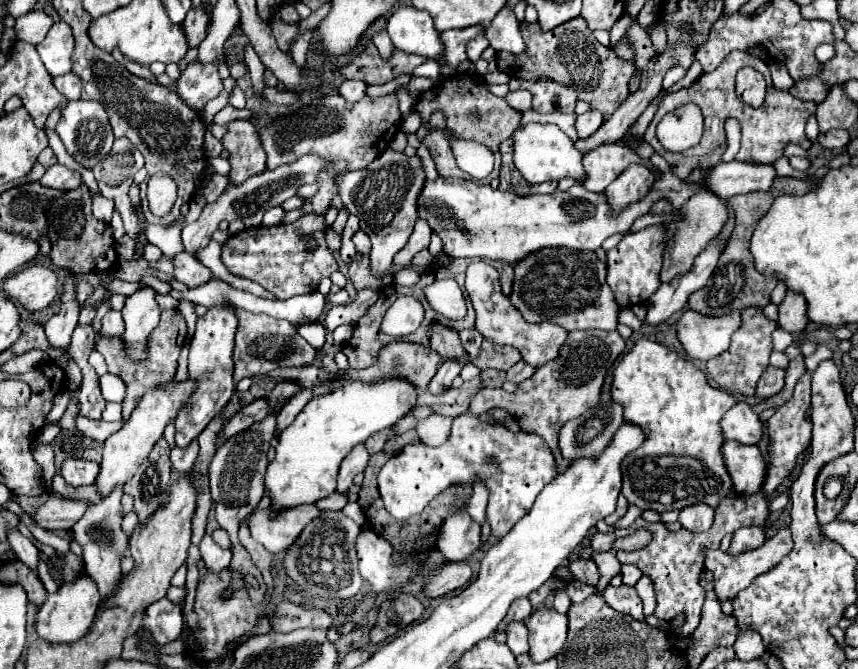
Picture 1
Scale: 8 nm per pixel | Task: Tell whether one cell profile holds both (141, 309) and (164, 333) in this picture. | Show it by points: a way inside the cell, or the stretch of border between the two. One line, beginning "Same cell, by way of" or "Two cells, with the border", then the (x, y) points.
Two cells, with the border (120, 337), (124, 342), (124, 352), (122, 355), (125, 358), (134, 361), (135, 364), (148, 360), (149, 336), (159, 325), (162, 311)

